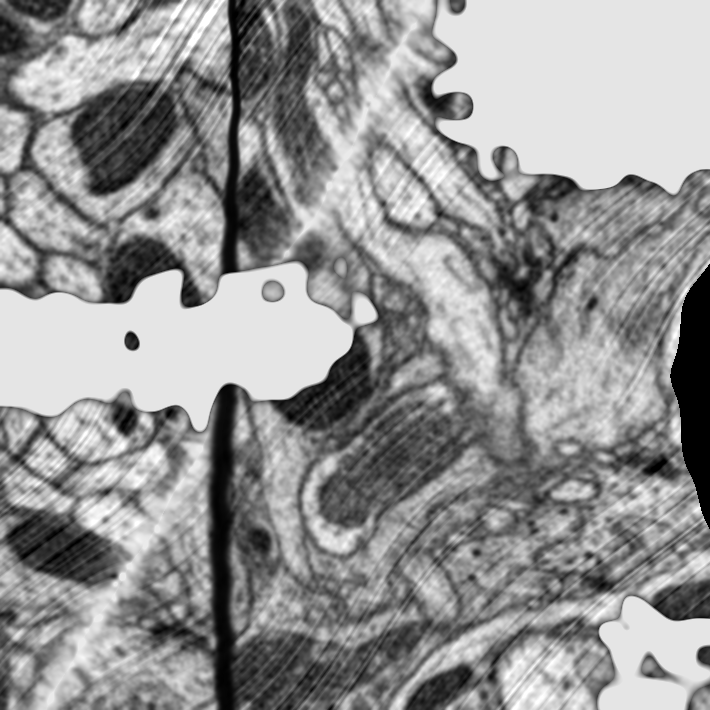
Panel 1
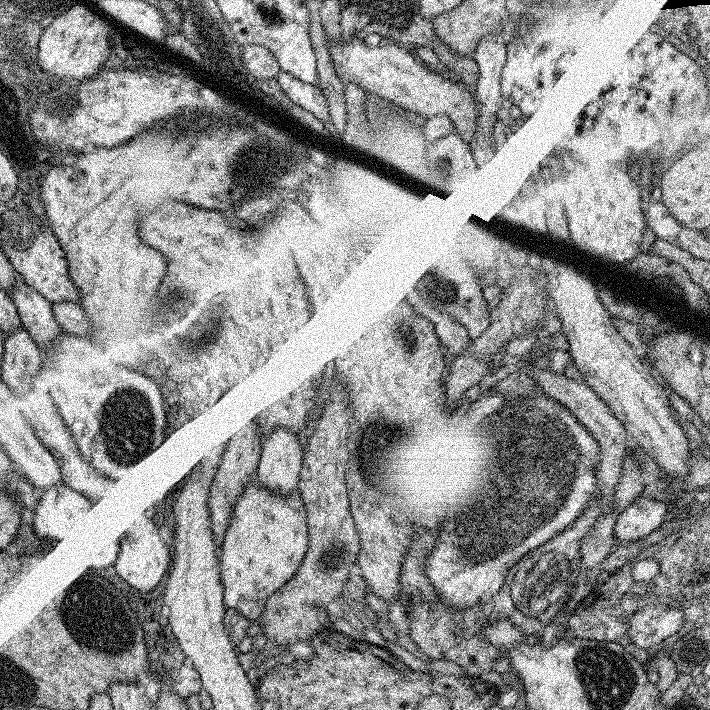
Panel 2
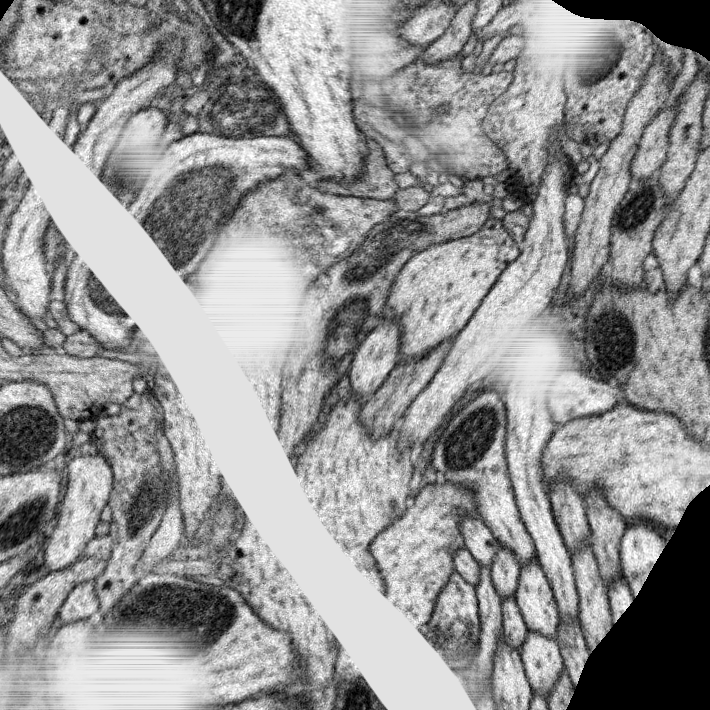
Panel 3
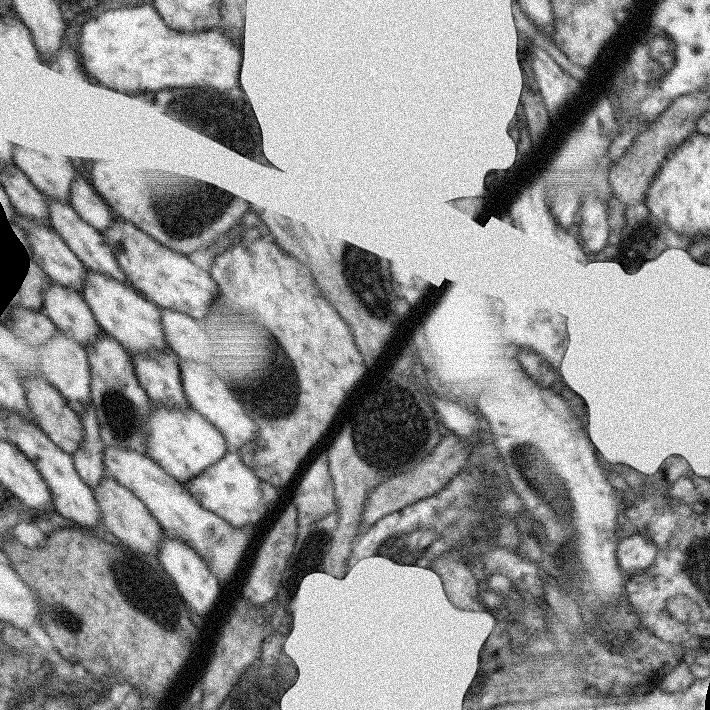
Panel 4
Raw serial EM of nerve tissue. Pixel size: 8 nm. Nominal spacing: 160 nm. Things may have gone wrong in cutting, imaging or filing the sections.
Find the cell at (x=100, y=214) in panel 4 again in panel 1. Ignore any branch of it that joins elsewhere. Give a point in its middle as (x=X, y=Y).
(x=5, y=129)

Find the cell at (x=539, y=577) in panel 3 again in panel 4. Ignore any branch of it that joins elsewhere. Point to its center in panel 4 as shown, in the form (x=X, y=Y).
(x=65, y=362)

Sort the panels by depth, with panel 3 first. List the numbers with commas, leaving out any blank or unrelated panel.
3, 2, 1, 4

